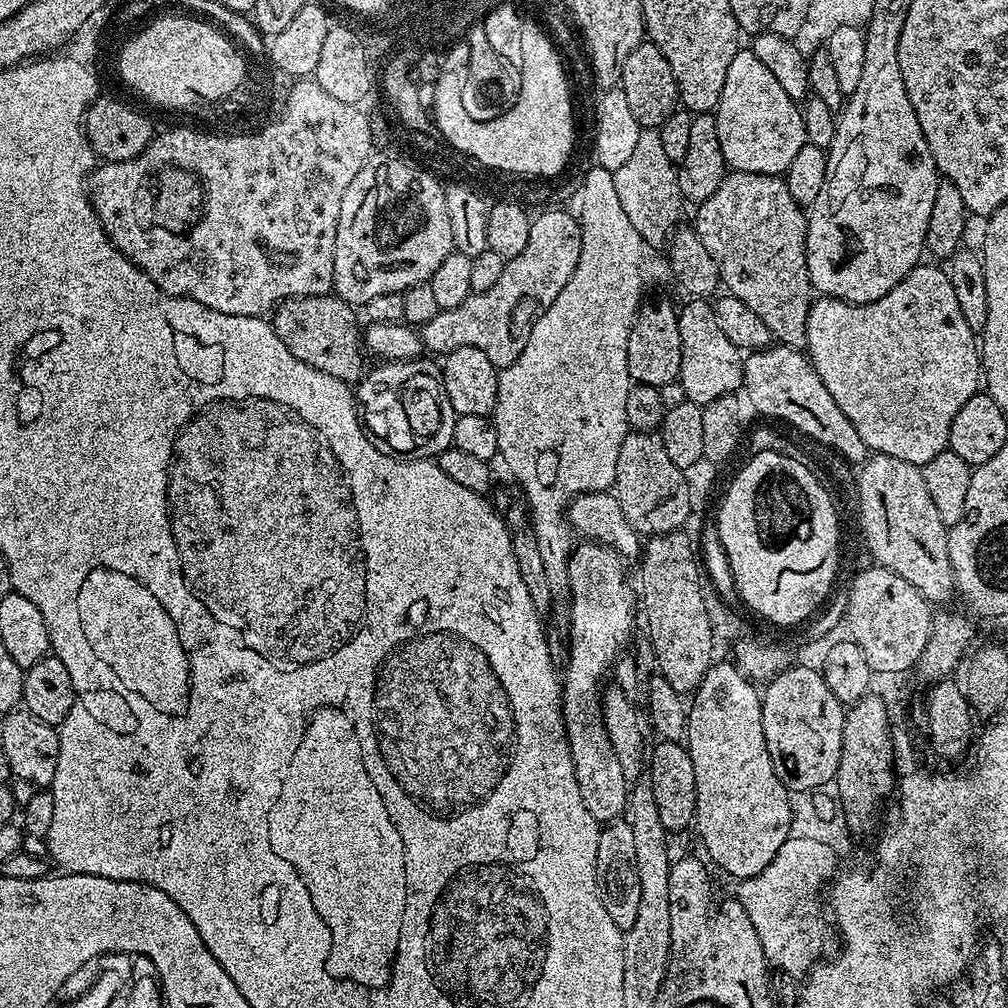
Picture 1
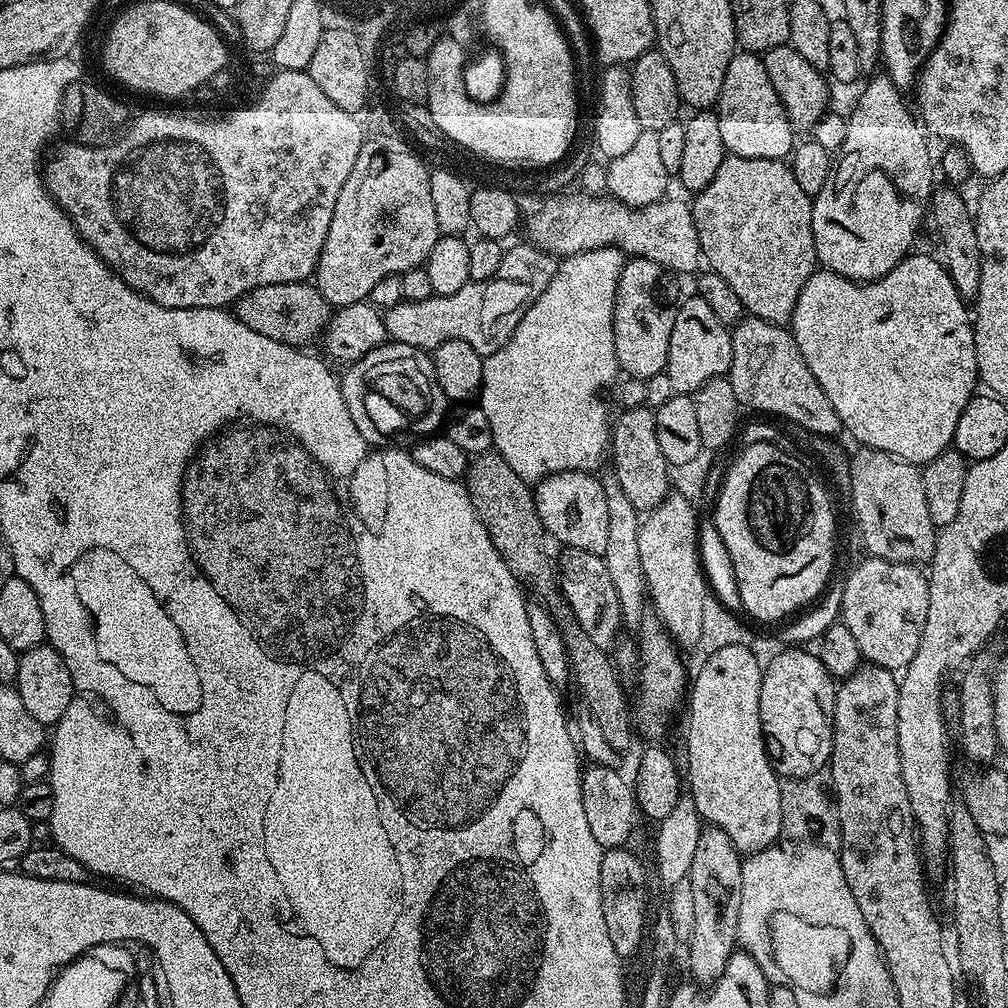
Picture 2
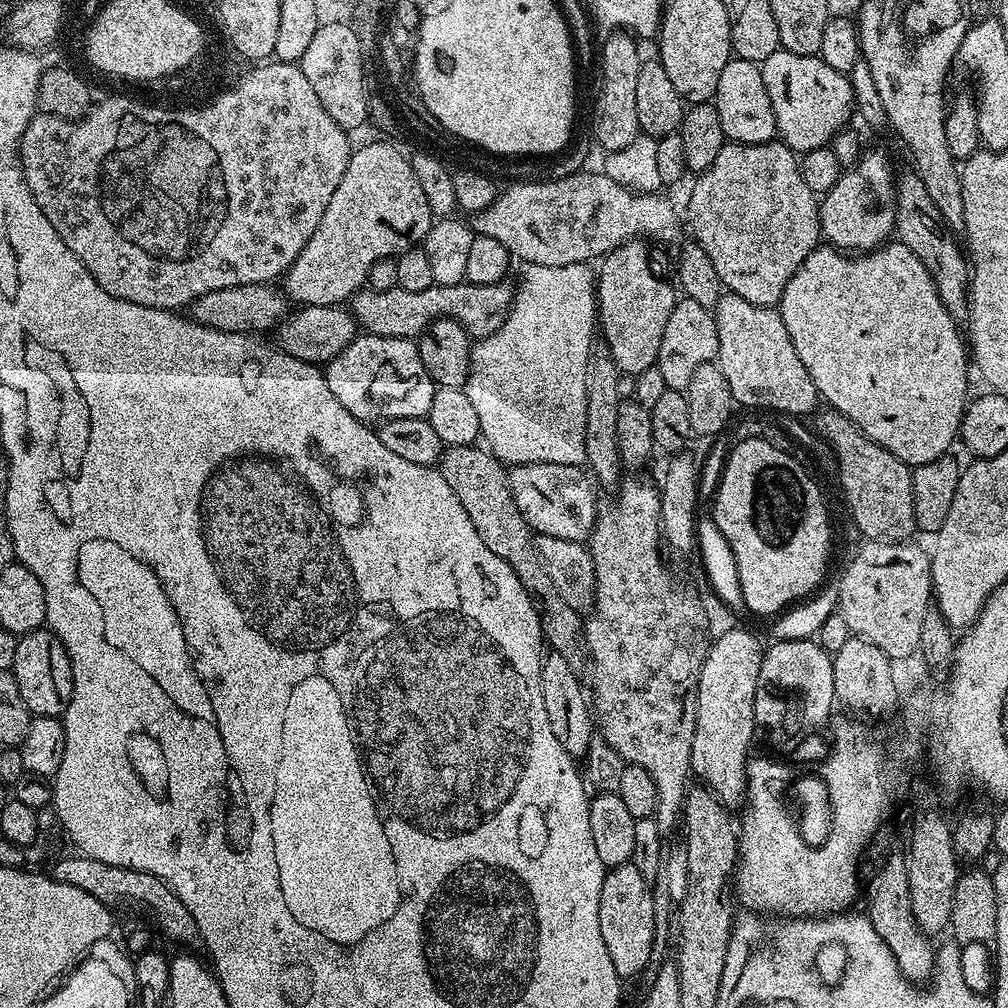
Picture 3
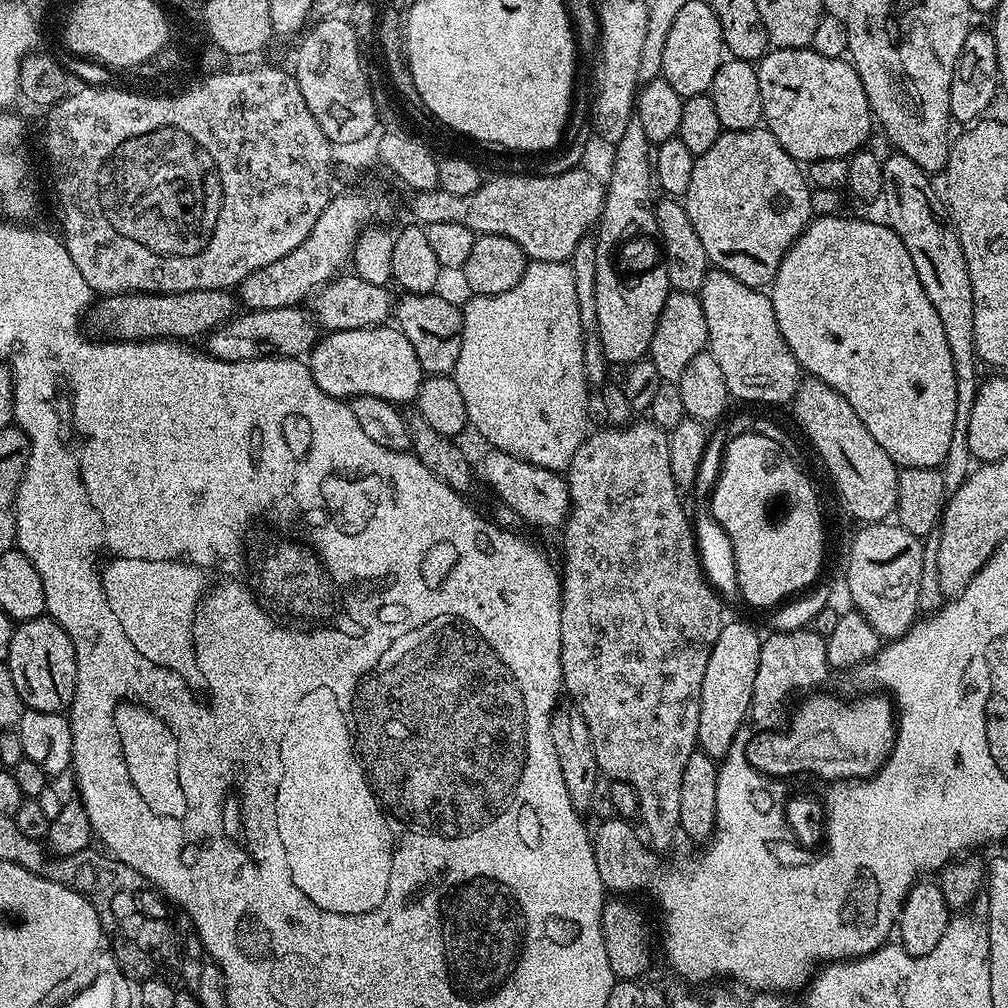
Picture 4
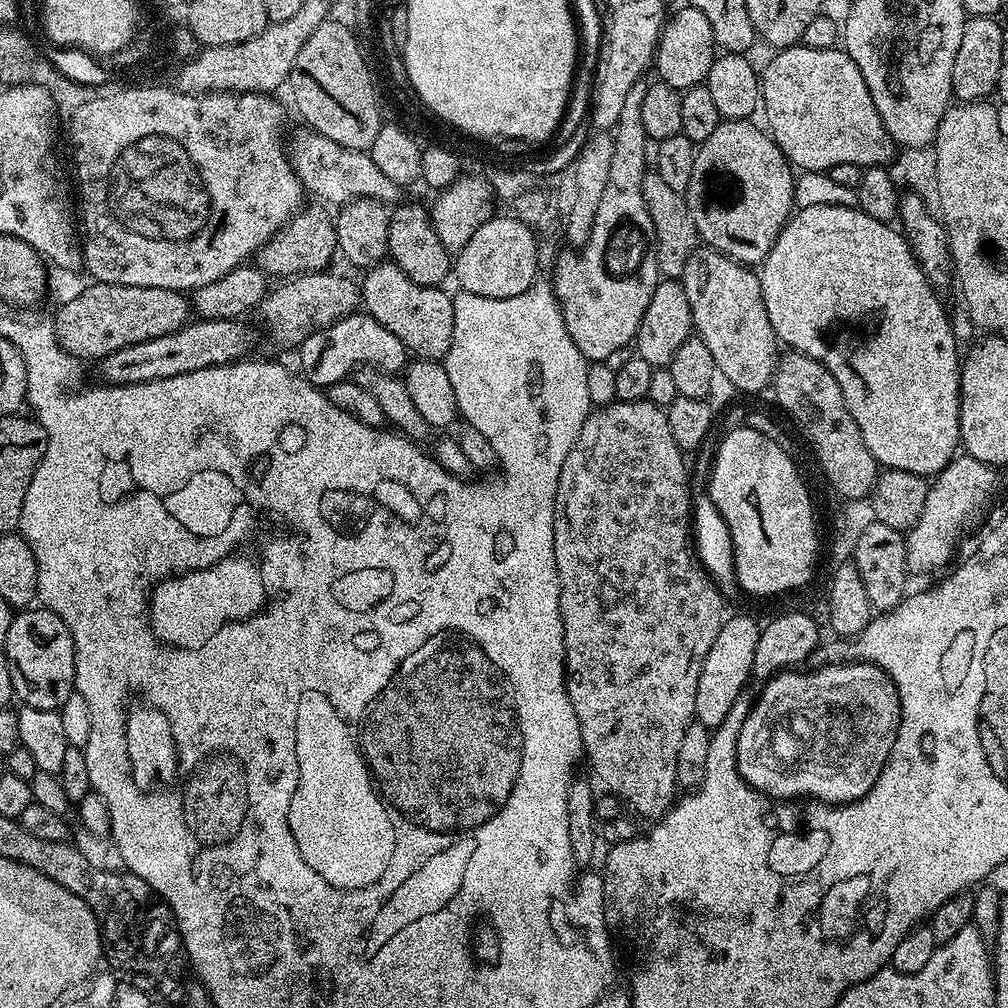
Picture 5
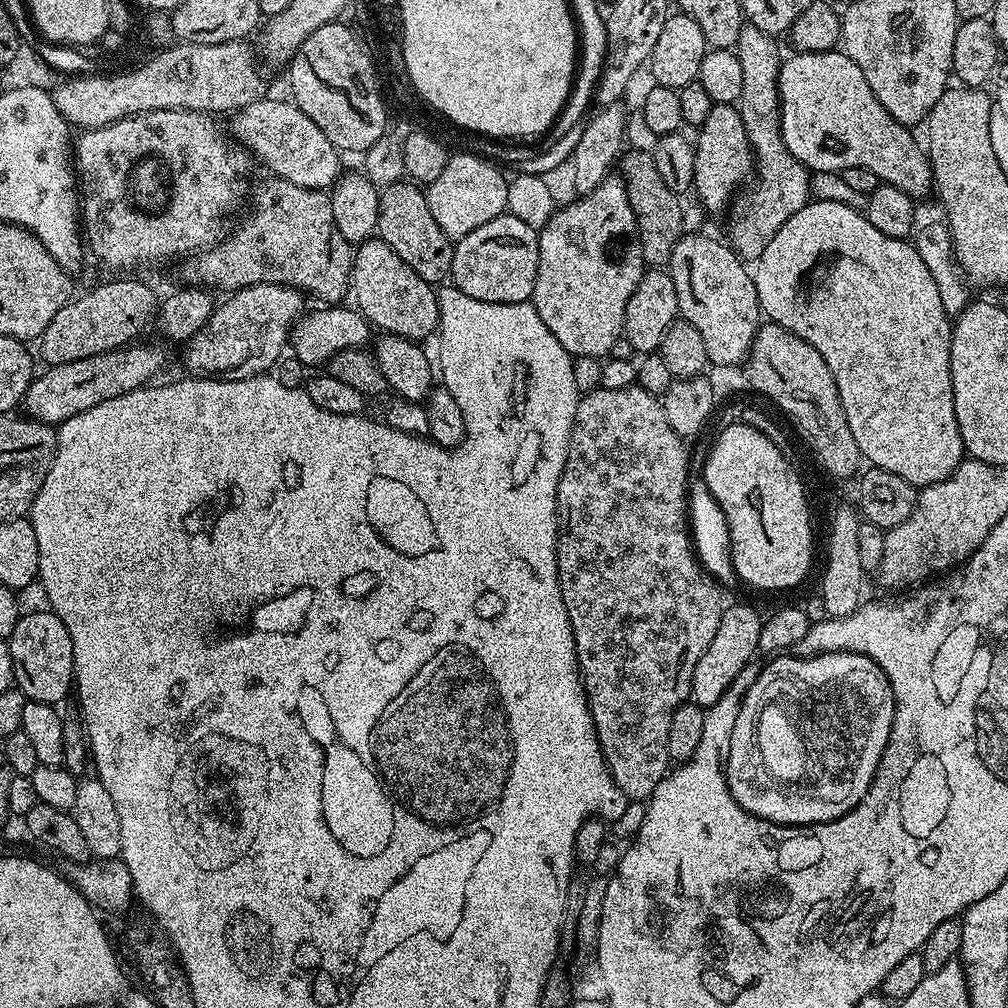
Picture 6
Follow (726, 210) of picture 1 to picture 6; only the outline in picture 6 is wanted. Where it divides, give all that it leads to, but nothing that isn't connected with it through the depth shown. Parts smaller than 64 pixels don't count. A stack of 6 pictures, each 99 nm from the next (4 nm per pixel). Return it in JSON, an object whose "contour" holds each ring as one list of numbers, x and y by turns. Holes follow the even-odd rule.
{"contour":[[713,104,710,115,706,118,706,122,702,122,702,126,695,133,694,143,696,145,696,153,694,154,694,182,692,188,696,196,700,199,700,204,708,212,720,212,729,207,730,201,737,195,740,183,744,179,751,177,754,172,754,157,752,155,752,147,750,146,750,138,746,134,746,126,744,125,744,115,740,113,736,104]]}

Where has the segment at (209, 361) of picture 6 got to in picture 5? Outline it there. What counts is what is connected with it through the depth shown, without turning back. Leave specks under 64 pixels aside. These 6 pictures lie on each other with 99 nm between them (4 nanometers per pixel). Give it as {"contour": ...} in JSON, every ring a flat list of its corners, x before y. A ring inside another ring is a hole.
{"contour":[[333,270,309,272,303,276,293,276,271,289,258,309,260,320,268,331,268,340,276,348,299,349,300,343,311,332,322,330,343,316,351,316,361,307,361,285,348,276,339,276]]}

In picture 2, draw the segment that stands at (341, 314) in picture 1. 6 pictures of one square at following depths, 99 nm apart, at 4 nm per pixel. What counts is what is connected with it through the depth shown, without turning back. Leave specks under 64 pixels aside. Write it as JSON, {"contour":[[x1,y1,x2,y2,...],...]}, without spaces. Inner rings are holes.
{"contour":[[299,280,289,284,258,286,258,290,248,292,236,301,234,315,250,330,258,330,265,338,274,338,274,342,289,344,292,348,307,349,321,339,324,327,328,324,330,306,326,298,316,288,315,283]]}

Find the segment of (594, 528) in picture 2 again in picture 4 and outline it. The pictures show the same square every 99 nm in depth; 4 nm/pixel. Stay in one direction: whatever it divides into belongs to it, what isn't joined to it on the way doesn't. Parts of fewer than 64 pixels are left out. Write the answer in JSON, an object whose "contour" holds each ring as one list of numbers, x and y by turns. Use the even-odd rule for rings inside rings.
{"contour":[[489,447,488,453,480,460,478,472,484,475,486,483,492,487,492,492,513,512,521,516,528,524,536,528,559,529,568,518,571,508,568,482,563,475,546,470,542,466,534,466,525,460,514,458,502,450]]}

